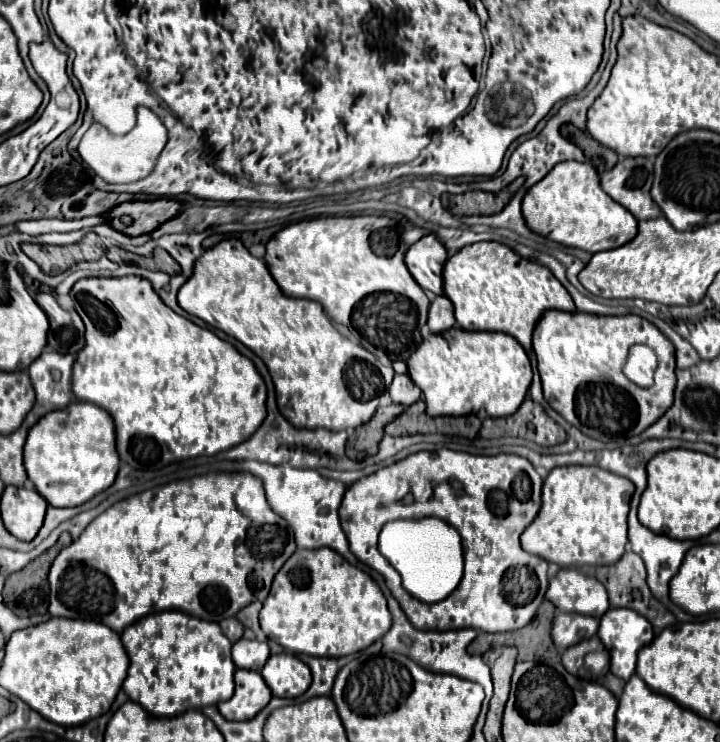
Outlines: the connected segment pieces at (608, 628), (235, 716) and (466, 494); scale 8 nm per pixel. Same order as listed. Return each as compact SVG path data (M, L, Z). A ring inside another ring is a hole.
M608 609L600 619L598 637L610 651L612 673L628 681L636 671L636 655L654 639L654 629L632 609Z
M238 669L234 679L236 691L232 699L218 703L218 711L230 721L248 721L268 705L272 695L258 671Z
M438 449L438 451L420 451L414 455L408 455L406 459L378 469L376 473L362 477L354 485L346 489L344 501L340 505L340 521L342 529L350 541L350 551L356 555L358 561L368 565L370 569L378 571L384 579L392 595L398 599L402 611L406 611L406 617L414 623L418 629L434 629L434 631L450 631L450 629L482 629L486 633L502 633L502 631L516 631L526 627L538 607L542 605L542 585L546 581L546 569L548 563L542 557L530 555L520 547L520 535L522 531L534 521L534 517L540 511L540 491L542 491L542 477L536 473L532 463L518 455L468 455L458 453L450 449ZM422 517L438 517L448 521L452 527L458 529L462 535L462 547L464 547L464 577L462 583L456 587L456 591L446 597L442 603L426 605L418 603L418 599L410 599L406 591L402 591L402 585L398 583L398 571L382 559L376 541L378 533L384 523L396 521L396 519L422 519Z

